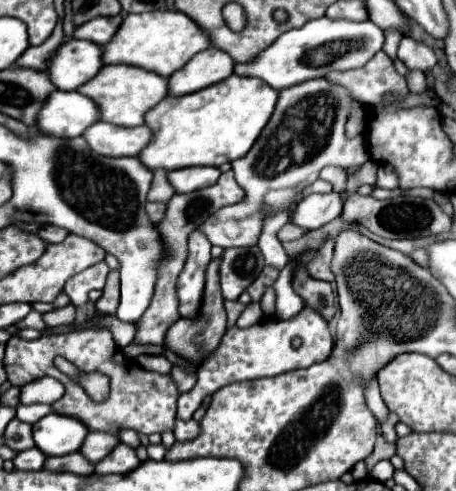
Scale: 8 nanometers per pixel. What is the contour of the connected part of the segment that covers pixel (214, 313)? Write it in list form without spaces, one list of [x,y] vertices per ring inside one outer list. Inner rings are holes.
[[[221,257],[211,259],[209,267],[207,267],[207,283],[205,283],[205,295],[203,295],[203,307],[197,319],[179,319],[175,321],[167,335],[165,335],[165,347],[171,349],[177,355],[183,355],[191,361],[195,361],[197,365],[219,345],[225,329],[227,329],[227,315],[225,315],[225,307],[223,307],[223,295],[219,291],[219,263]]]

